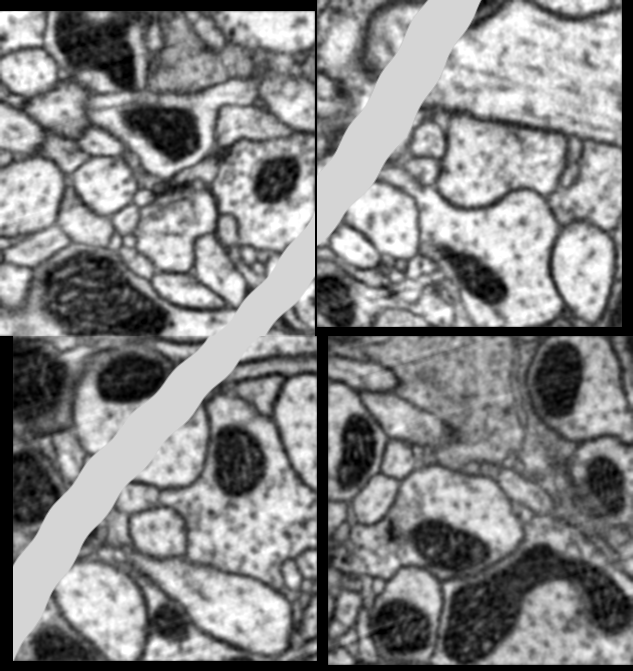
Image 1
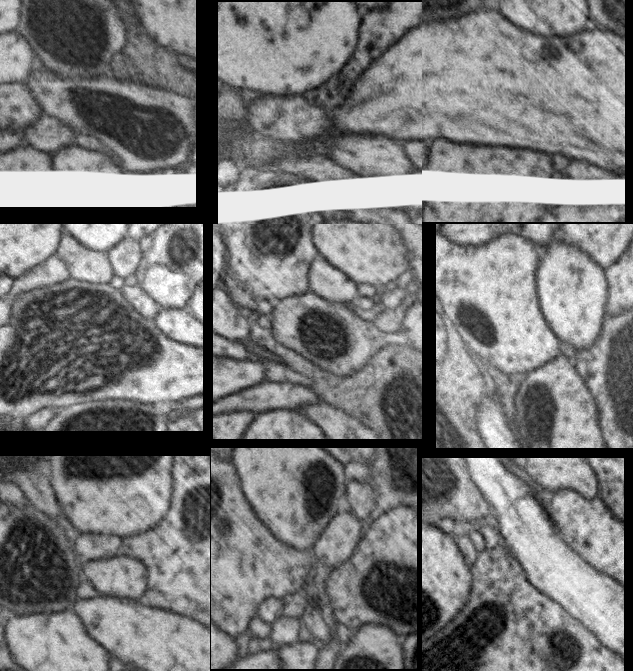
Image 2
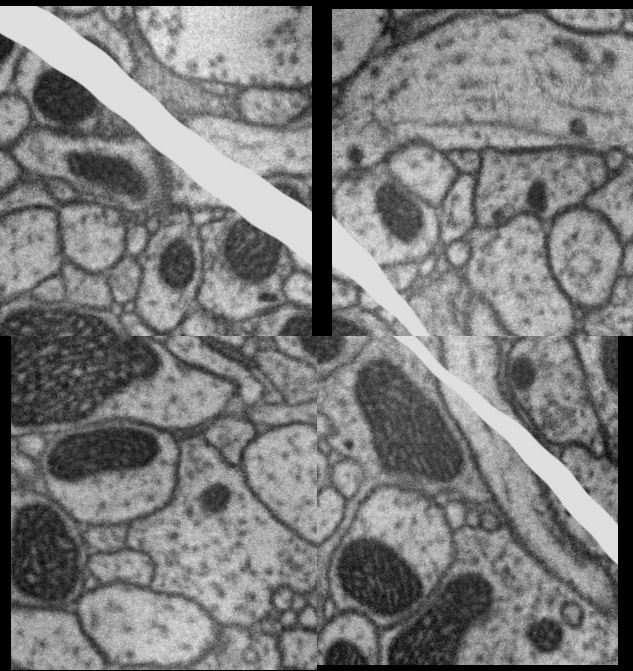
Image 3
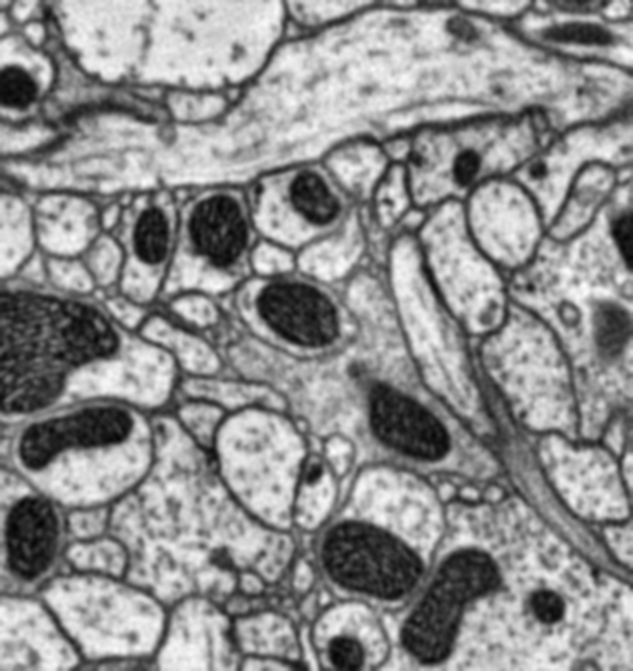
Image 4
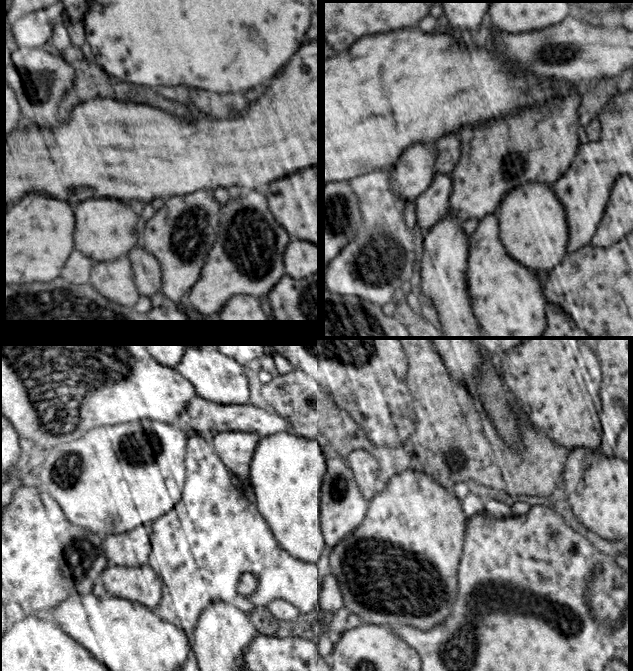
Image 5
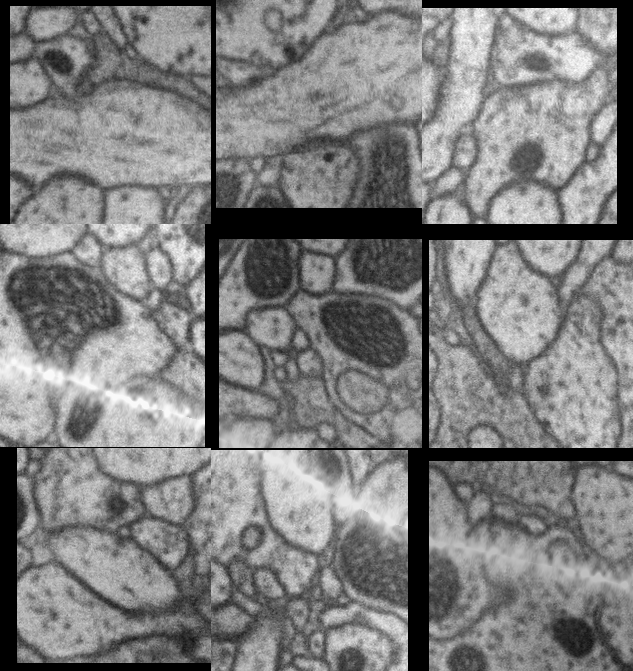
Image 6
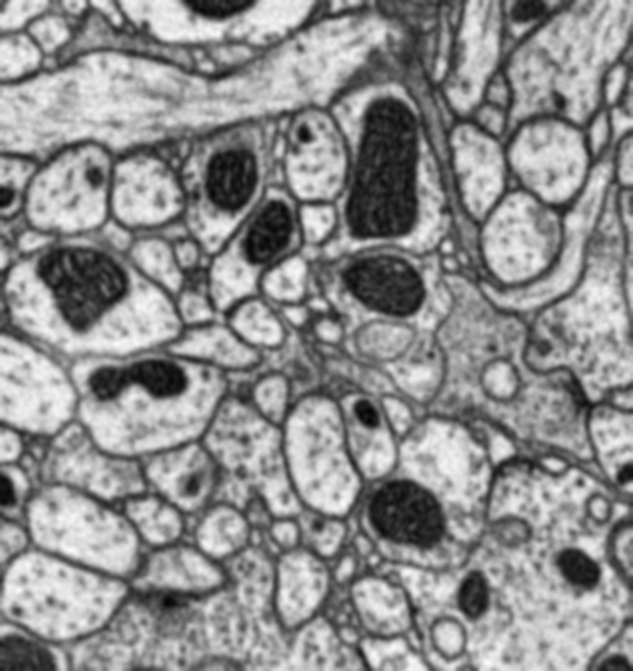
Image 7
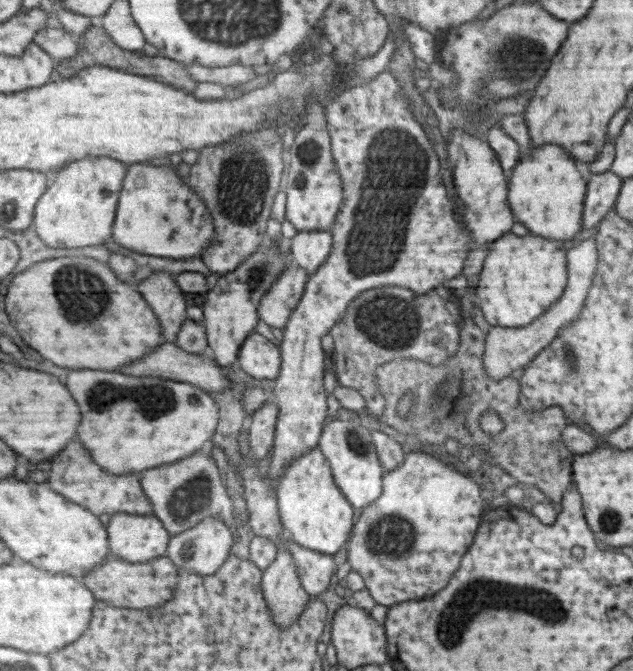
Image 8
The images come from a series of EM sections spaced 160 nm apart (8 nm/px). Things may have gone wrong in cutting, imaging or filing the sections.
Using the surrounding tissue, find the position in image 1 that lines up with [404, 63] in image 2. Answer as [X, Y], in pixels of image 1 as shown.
[385, 16]

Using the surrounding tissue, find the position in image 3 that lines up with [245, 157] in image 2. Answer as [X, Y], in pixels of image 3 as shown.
[246, 155]

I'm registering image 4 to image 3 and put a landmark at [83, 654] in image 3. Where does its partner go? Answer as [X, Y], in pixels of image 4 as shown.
[62, 650]

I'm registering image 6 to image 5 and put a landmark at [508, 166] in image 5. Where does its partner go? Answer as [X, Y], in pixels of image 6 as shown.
[507, 174]

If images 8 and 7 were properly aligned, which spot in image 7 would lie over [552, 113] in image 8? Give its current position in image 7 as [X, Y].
[546, 67]

